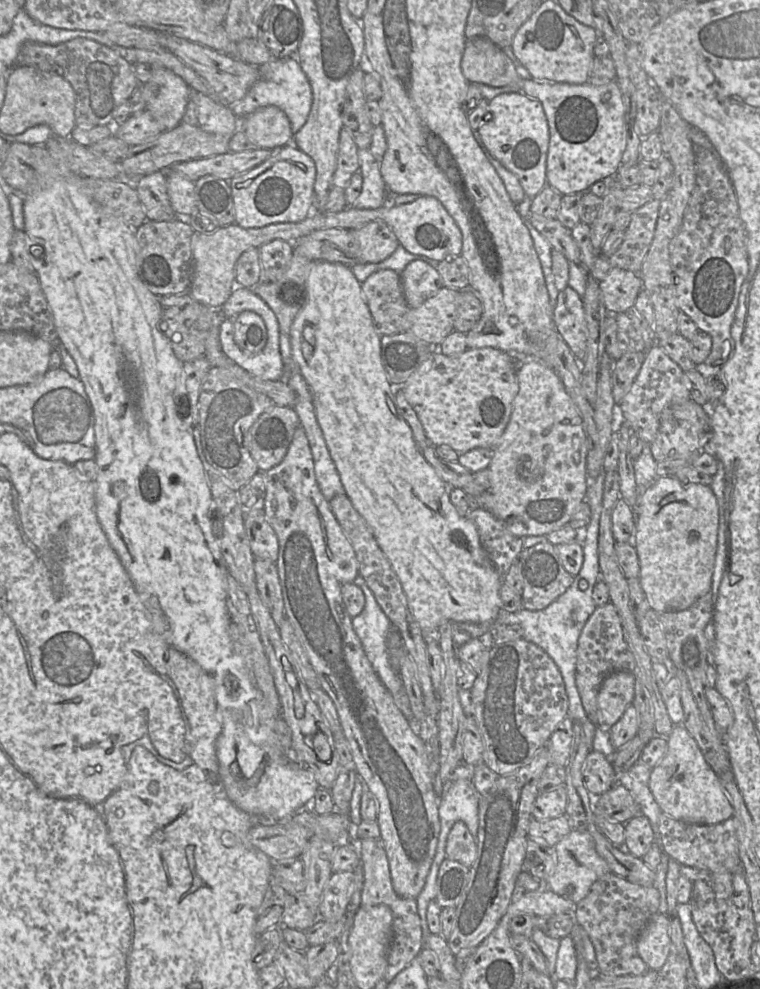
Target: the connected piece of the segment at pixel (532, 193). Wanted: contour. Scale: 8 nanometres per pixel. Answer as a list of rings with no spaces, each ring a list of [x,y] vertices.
[[[521,92],[503,93],[488,102],[485,120],[478,128],[483,143],[492,156],[518,178],[526,197],[535,197],[547,186],[546,161],[550,139],[541,102]]]

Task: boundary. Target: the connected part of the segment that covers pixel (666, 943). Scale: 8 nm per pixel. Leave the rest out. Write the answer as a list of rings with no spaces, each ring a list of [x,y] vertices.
[[[657,912],[637,938],[637,952],[651,970],[659,971],[672,950],[670,924],[669,916]]]

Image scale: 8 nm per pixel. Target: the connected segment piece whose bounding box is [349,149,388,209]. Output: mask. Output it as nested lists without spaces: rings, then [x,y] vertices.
[[[358,149],[359,173],[362,175],[362,189],[352,205],[358,209],[378,209],[385,205],[388,191],[380,173],[380,162],[369,149]]]

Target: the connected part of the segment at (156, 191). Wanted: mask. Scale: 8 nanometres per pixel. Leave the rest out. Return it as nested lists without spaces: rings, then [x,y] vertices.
[[[164,171],[134,179],[133,183],[148,220],[168,222],[176,219],[167,194],[167,176]]]

